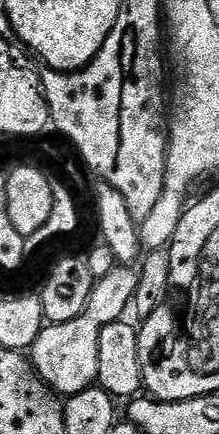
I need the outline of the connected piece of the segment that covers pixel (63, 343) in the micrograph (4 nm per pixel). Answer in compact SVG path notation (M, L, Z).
M119 264L107 276L96 281L87 301L87 309L80 318L44 325L41 336L37 336L37 340L31 345L29 357L36 374L56 394L70 396L77 392L85 392L89 387L96 385L99 377L97 340L101 340L104 326L120 321L126 315L123 313L134 303L138 283L139 270L127 264Z

